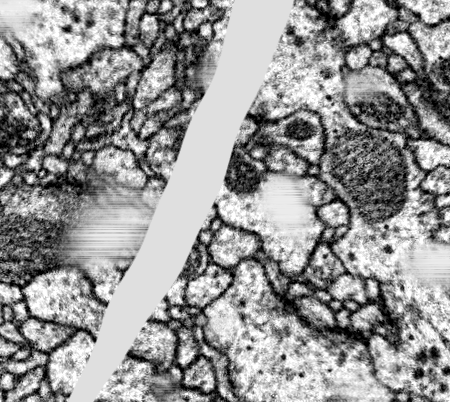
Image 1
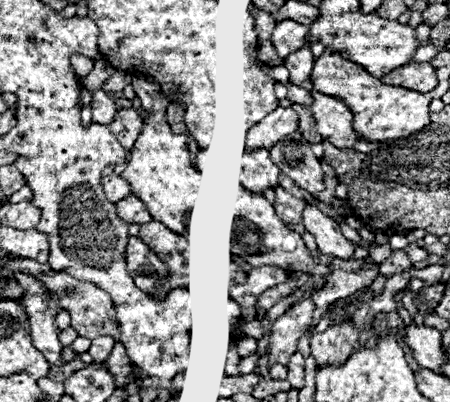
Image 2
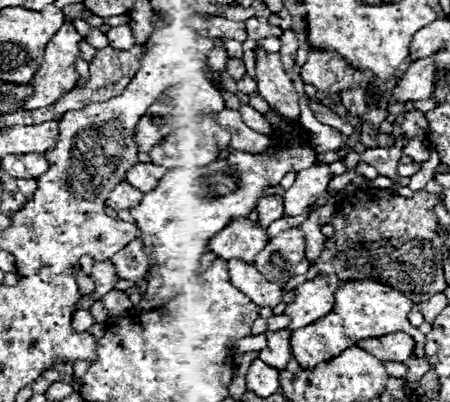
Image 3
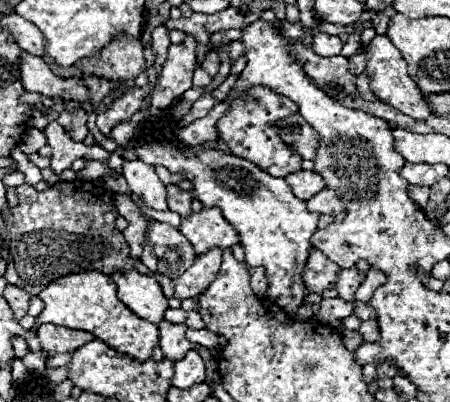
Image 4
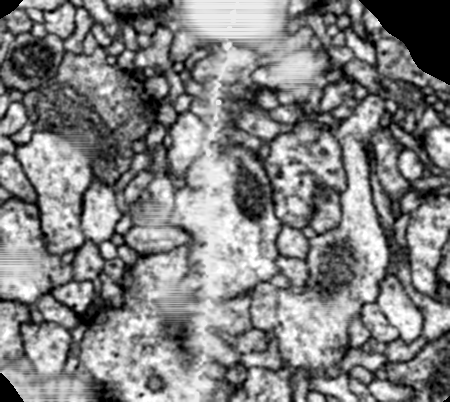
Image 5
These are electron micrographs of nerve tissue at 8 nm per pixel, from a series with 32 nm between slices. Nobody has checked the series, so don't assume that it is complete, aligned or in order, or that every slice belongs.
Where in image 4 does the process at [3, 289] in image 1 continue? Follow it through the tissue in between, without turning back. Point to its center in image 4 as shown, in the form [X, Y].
[18, 299]

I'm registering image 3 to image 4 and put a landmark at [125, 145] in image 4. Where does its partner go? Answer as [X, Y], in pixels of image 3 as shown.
[325, 153]

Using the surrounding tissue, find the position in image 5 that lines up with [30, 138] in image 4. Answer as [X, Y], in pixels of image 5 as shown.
[143, 21]

